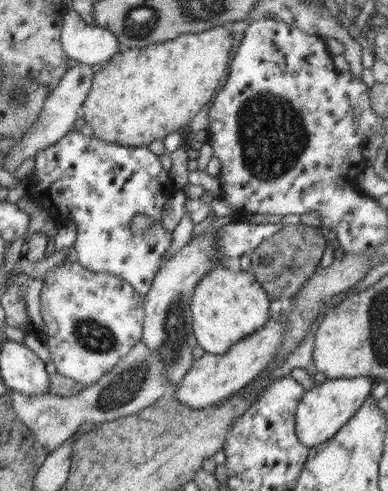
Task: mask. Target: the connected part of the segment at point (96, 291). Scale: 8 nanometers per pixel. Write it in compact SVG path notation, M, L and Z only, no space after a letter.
M76 259L65 262L48 271L45 277L41 299L41 317L46 326L35 328L39 336L46 336L50 361L61 375L73 379L82 386L88 386L110 372L115 364L125 358L137 342L142 341L144 322L144 296L138 294L127 281L107 273L91 273Z

